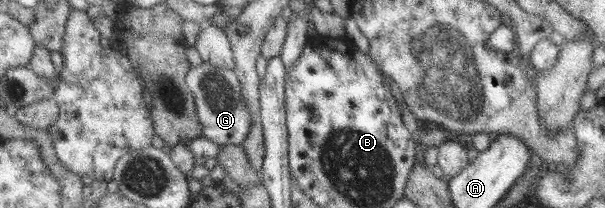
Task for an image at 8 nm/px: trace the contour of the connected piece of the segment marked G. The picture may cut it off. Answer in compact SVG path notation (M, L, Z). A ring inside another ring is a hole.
M209 63L191 66L185 82L195 101L195 112L201 125L202 137L220 145L241 145L253 120L240 99L239 83L232 69L220 69Z

